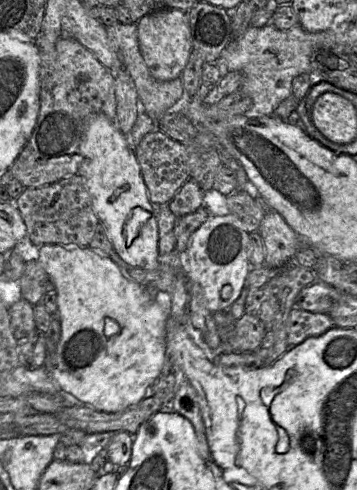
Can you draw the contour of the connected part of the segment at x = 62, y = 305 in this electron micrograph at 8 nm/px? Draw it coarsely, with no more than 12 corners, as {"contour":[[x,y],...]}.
{"contour":[[41,245],[61,335],[51,376],[87,407],[139,404],[171,294],[108,255]]}

